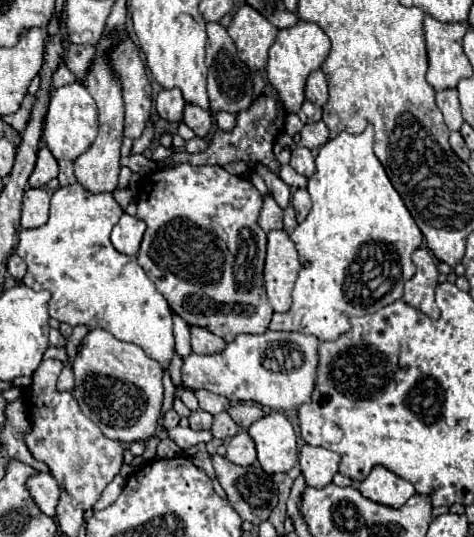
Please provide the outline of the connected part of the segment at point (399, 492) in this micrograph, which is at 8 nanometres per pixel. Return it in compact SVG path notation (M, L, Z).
M374 466L368 478L358 484L358 490L368 500L396 510L402 508L406 500L414 496L414 486L410 482L406 482L404 478L396 476L394 472L382 466Z

